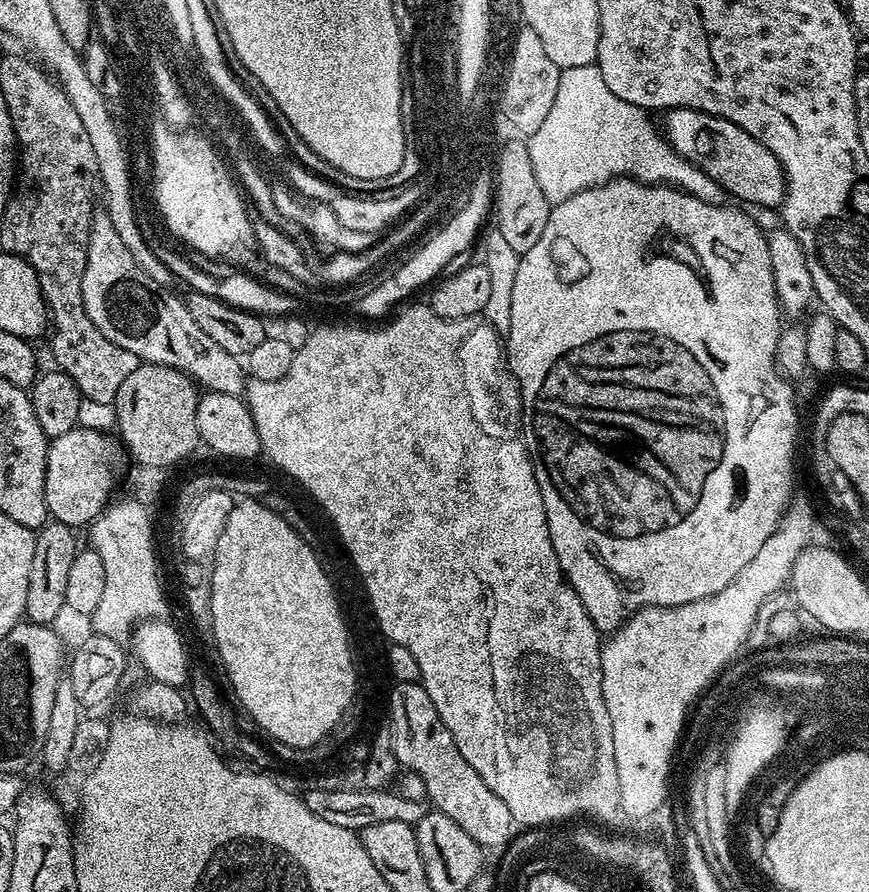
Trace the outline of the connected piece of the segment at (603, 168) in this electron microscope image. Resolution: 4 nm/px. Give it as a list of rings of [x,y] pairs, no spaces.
[[[596,63],[586,66],[574,66],[561,71],[558,78],[558,92],[554,94],[554,104],[550,106],[550,114],[546,114],[542,126],[527,137],[528,161],[534,170],[534,178],[538,182],[538,190],[548,199],[549,205],[555,206],[566,202],[574,194],[595,184],[605,184],[608,180],[627,178],[641,180],[644,184],[667,184],[670,188],[690,194],[707,204],[724,204],[726,193],[714,178],[710,178],[698,166],[694,166],[686,158],[682,158],[669,146],[664,133],[651,120],[649,113],[643,108],[622,102],[618,94],[610,91],[602,78],[602,70]]]

